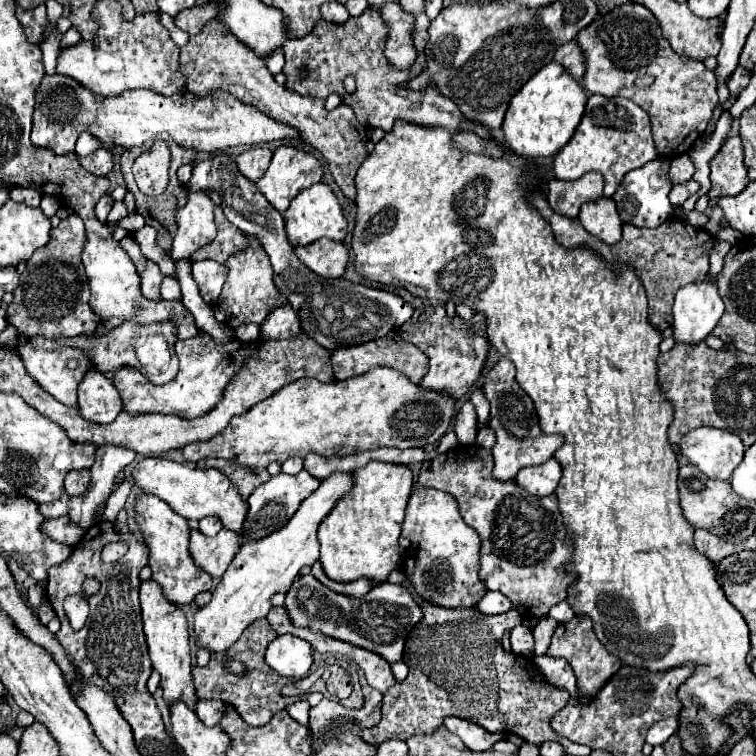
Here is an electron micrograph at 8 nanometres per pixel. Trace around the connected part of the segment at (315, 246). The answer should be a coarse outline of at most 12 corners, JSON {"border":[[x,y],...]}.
{"border":[[328,238],[296,246],[296,256],[318,276],[338,278],[348,264],[342,242]]}

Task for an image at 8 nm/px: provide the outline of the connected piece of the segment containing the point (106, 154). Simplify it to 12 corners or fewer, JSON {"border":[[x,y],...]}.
{"border":[[98,148],[80,164],[98,176],[114,170],[110,150]]}

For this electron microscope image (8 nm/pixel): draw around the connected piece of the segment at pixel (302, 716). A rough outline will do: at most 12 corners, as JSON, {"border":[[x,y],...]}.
{"border":[[298,700],[286,706],[296,722],[308,722],[308,700]]}

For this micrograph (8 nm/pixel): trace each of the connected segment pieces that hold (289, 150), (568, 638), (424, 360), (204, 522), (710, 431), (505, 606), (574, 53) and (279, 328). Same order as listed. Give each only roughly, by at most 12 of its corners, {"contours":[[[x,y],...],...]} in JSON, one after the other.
{"contours":[[[282,144],[256,186],[278,212],[320,180],[312,154]],[[588,616],[552,636],[548,656],[576,674],[576,700],[590,704],[620,668]],[[392,332],[332,352],[338,380],[376,366],[420,384],[428,356]],[[214,516],[198,522],[198,530],[206,536],[214,536],[224,528]],[[686,432],[676,450],[712,480],[728,480],[744,456],[736,434]],[[486,592],[476,610],[504,614],[512,602],[500,592]],[[576,40],[560,46],[554,54],[554,62],[582,80],[584,56],[576,46]],[[288,304],[260,324],[266,338],[292,338],[300,320]]]}

